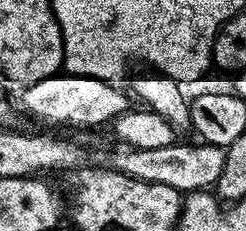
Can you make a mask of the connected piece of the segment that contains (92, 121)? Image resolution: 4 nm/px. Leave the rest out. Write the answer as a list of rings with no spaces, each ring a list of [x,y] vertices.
[[[56,74],[36,84],[26,85],[22,92],[24,106],[43,124],[64,124],[67,128],[95,128],[98,124],[110,125],[118,116],[129,111],[127,96],[119,89],[119,86],[109,80],[89,78],[88,76]]]

